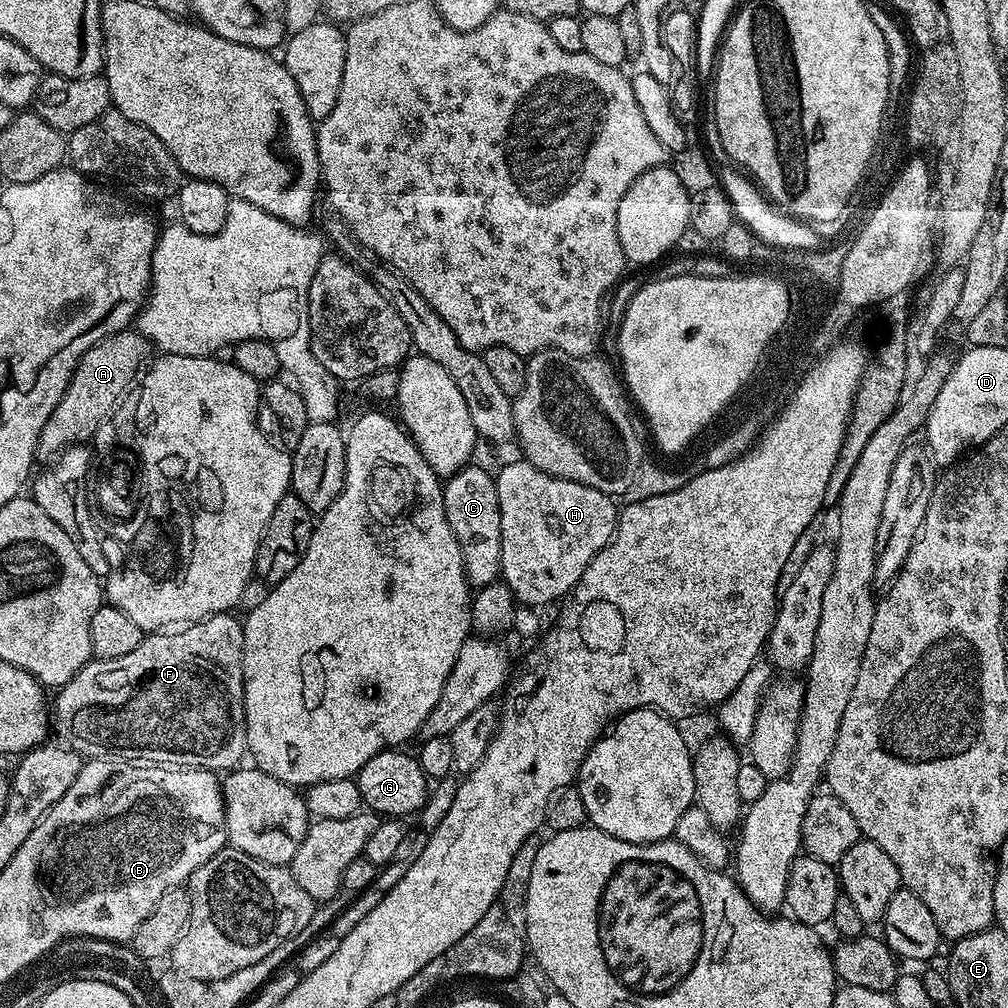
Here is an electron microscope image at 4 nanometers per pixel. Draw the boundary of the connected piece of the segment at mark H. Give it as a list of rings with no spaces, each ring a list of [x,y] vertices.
[[[525,460],[502,467],[495,477],[502,527],[501,579],[519,605],[551,605],[571,593],[589,562],[615,535],[615,499],[607,492],[546,474]]]

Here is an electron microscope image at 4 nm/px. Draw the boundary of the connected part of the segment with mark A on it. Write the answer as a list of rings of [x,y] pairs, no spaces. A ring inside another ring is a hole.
[[[138,330],[116,332],[86,350],[78,366],[72,371],[66,394],[62,394],[62,402],[54,406],[54,414],[50,414],[50,418],[46,418],[46,426],[42,426],[42,434],[36,447],[37,457],[48,462],[73,444],[91,441],[104,421],[116,411],[121,397],[137,383],[149,359],[148,352],[150,353],[149,342]]]

